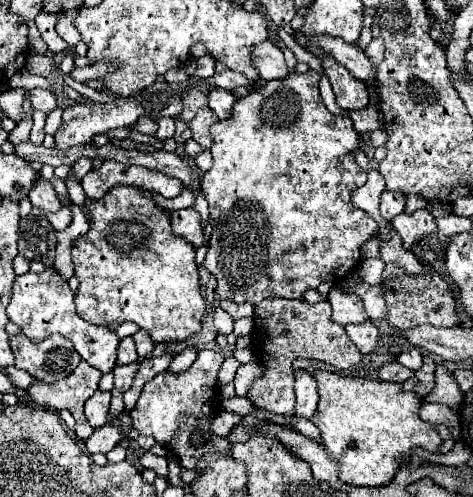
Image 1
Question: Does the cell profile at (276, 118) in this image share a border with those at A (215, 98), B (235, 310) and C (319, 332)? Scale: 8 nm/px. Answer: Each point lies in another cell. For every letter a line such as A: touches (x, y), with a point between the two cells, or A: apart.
A: touches (231, 112)
B: touches (236, 301)
C: touches (290, 298)

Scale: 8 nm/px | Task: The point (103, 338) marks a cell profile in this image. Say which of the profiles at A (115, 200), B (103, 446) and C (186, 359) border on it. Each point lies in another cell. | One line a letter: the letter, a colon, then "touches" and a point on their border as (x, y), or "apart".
A: touches (82, 317)
B: apart
C: apart

